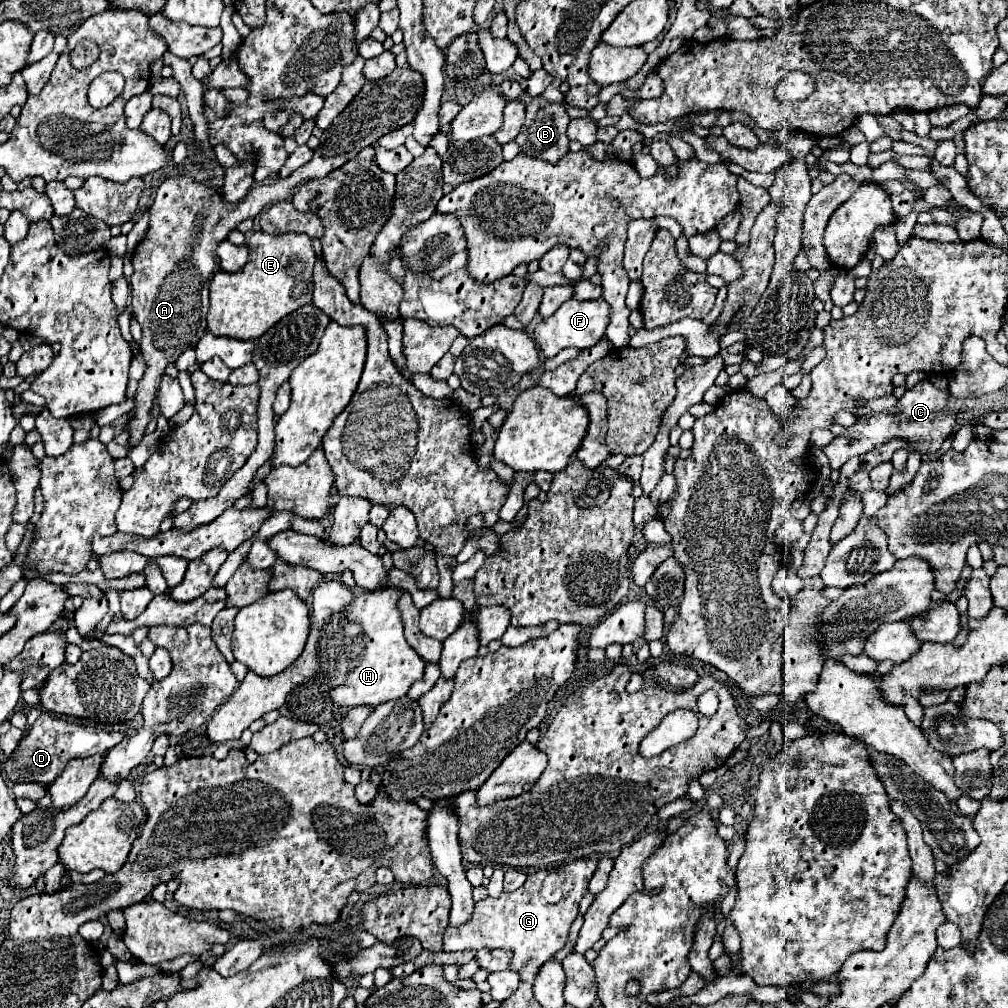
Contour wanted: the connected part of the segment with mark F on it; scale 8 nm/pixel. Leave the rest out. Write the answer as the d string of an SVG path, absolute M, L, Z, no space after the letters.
M570 299L570 301L562 303L560 309L550 319L542 319L536 325L534 341L540 347L544 357L554 357L556 353L560 353L566 347L588 349L604 337L608 323L610 323L610 305L606 305L604 299L596 299L596 301Z

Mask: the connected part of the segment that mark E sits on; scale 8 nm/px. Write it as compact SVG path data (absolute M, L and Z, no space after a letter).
M256 231L248 235L246 245L250 249L250 261L236 273L218 271L210 281L208 329L214 335L256 339L288 313L312 303L316 255L306 233L268 235Z

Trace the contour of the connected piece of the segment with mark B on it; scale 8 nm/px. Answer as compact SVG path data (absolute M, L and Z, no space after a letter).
M534 97L528 103L526 123L520 129L516 143L522 147L522 153L556 163L568 153L568 123L570 117L564 103Z

